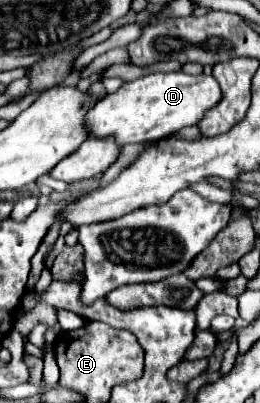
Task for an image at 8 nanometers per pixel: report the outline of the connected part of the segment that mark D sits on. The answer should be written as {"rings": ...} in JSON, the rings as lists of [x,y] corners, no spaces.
{"rings":[[[154,73],[124,83],[116,93],[108,93],[86,113],[86,131],[92,137],[114,137],[120,147],[138,141],[160,141],[182,127],[196,125],[204,113],[220,101],[220,87],[214,77],[176,73]]]}

